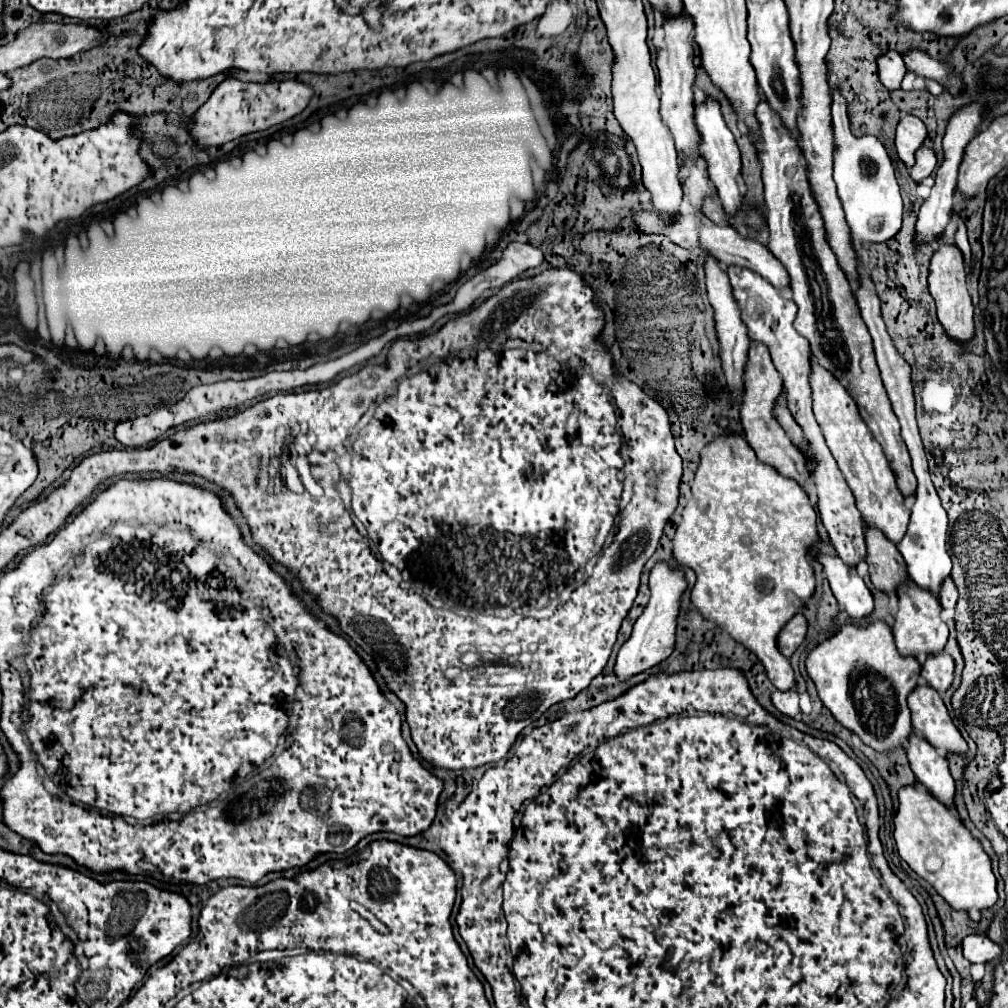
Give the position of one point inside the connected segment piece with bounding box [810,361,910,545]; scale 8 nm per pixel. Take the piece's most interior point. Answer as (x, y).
(860, 459)

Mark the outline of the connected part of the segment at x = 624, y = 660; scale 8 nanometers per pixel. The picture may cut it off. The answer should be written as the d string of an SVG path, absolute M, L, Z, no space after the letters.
M656 563L650 573L650 601L644 613L636 619L630 639L620 647L616 659L616 675L620 679L628 679L640 671L646 671L666 657L670 657L674 649L674 631L676 631L676 615L680 609L680 597L686 591L686 579L680 569L672 569L668 563Z

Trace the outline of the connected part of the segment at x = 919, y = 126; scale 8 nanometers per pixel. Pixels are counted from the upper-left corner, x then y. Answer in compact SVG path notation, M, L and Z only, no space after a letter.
M902 115L896 129L896 151L906 167L914 165L914 151L924 143L928 131L926 125L914 115Z

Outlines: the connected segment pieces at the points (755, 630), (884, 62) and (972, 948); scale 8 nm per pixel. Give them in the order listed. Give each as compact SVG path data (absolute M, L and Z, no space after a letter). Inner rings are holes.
M742 433L718 435L700 451L700 465L696 469L696 477L694 477L694 483L692 483L692 497L690 497L688 505L684 507L684 511L682 511L682 521L680 521L680 525L676 529L676 535L672 539L672 557L676 559L678 565L692 567L696 571L696 585L690 591L692 607L702 617L706 617L706 621L718 625L732 639L736 639L738 643L748 647L762 661L762 665L766 667L766 673L768 673L768 679L772 681L772 685L776 689L782 689L782 691L792 689L796 685L796 679L794 679L794 671L790 667L790 661L786 657L782 657L782 653L778 649L778 631L782 631L782 625L786 625L786 621L790 621L790 617L798 615L802 611L802 599L812 597L814 591L816 591L816 577L814 577L814 567L812 565L814 565L814 559L818 555L818 543L820 543L820 535L818 535L818 529L816 529L816 511L814 511L808 495L804 493L804 489L794 479L782 477L772 465L766 465L766 463L758 461L754 449L748 445L748 441ZM786 591L792 591L800 601L790 603L786 599Z
M888 51L878 57L878 73L880 81L886 89L894 91L900 89L900 83L906 75L906 63L902 61L902 53L898 51Z
M968 935L962 943L964 947L964 955L970 963L988 963L994 961L1002 955L1002 947L998 943L994 943L988 935Z

